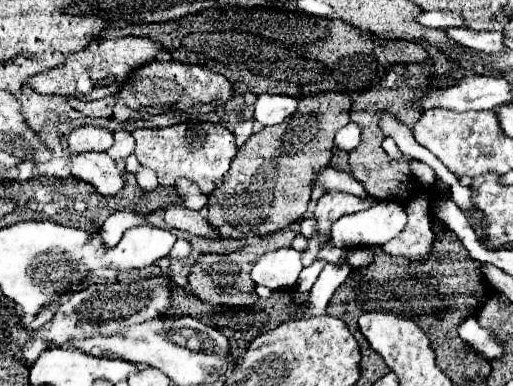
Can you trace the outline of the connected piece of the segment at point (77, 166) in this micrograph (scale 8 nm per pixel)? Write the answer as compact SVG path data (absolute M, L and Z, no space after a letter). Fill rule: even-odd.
M87 153L87 155L73 155L71 171L77 179L93 185L99 195L113 197L125 187L125 177L111 161L107 153Z

